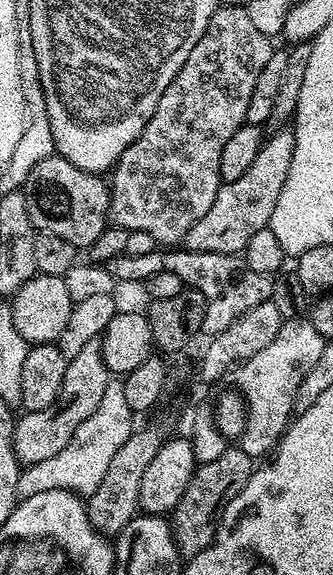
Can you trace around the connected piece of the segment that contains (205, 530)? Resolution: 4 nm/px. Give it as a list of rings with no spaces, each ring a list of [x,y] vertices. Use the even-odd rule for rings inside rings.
[[[225,447],[218,459],[210,459],[205,465],[197,464],[194,475],[190,479],[190,487],[178,499],[178,507],[174,507],[170,514],[172,538],[181,558],[196,557],[216,538],[216,528],[220,526],[220,517],[224,509],[246,487],[250,475],[254,472],[252,457],[244,449]]]

